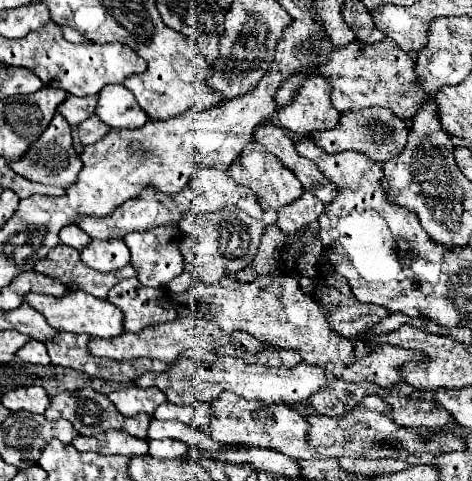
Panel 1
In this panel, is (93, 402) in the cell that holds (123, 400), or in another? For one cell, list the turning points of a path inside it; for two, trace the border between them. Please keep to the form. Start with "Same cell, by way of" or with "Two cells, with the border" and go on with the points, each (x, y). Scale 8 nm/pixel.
Two cells, with the border (108, 395), (117, 411), (125, 417), (134, 417), (138, 414), (152, 416)

